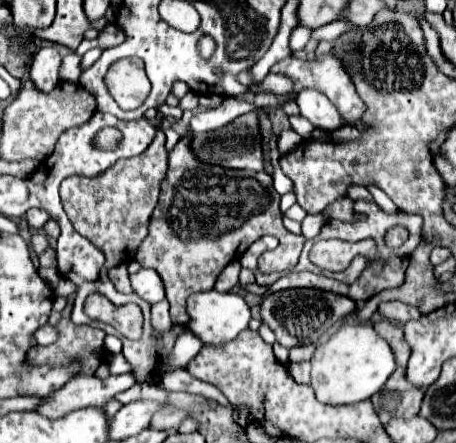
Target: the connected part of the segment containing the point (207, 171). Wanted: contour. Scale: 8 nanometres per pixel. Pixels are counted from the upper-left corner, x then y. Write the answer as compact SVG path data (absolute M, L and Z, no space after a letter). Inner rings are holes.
M192 132L184 134L170 152L166 180L158 210L150 220L150 234L138 248L136 260L142 268L154 268L166 286L170 316L174 324L190 322L186 300L190 294L214 288L220 272L232 260L238 260L252 242L270 234L280 238L282 270L294 268L304 246L304 236L296 236L282 226L278 192L272 188L272 176L266 172L242 172L222 166L204 166L190 150ZM258 198L258 200L240 200Z

